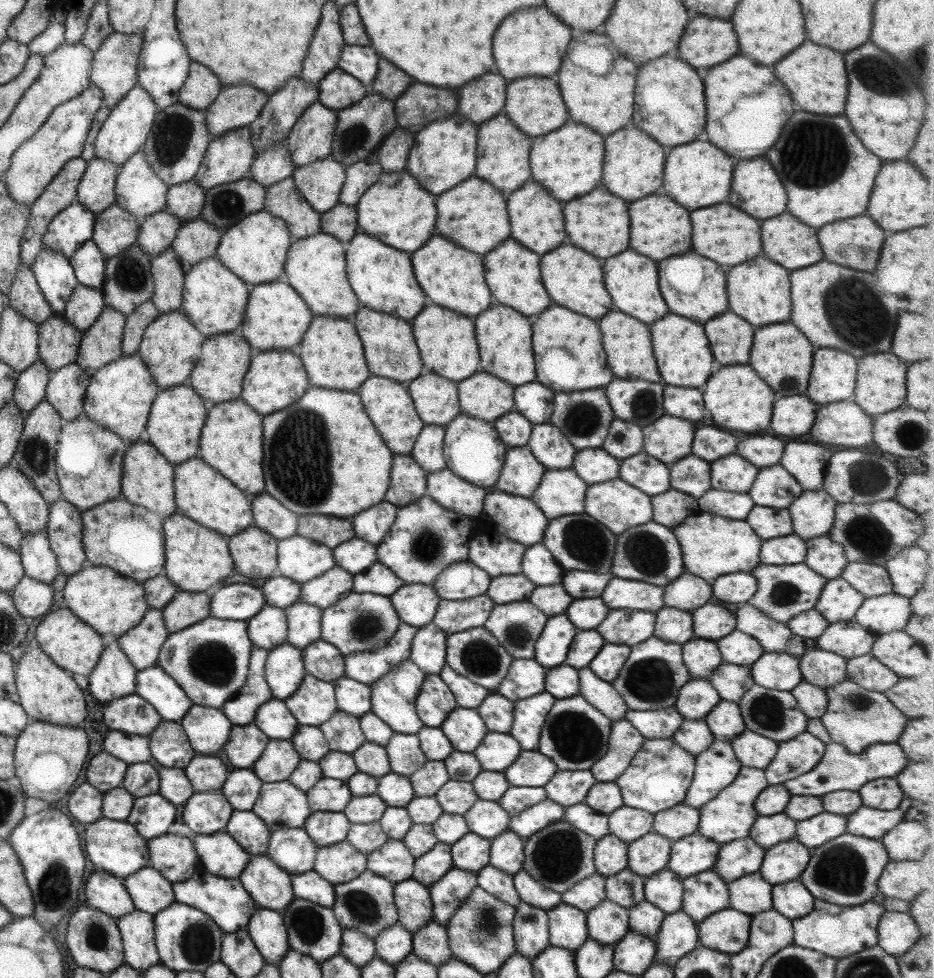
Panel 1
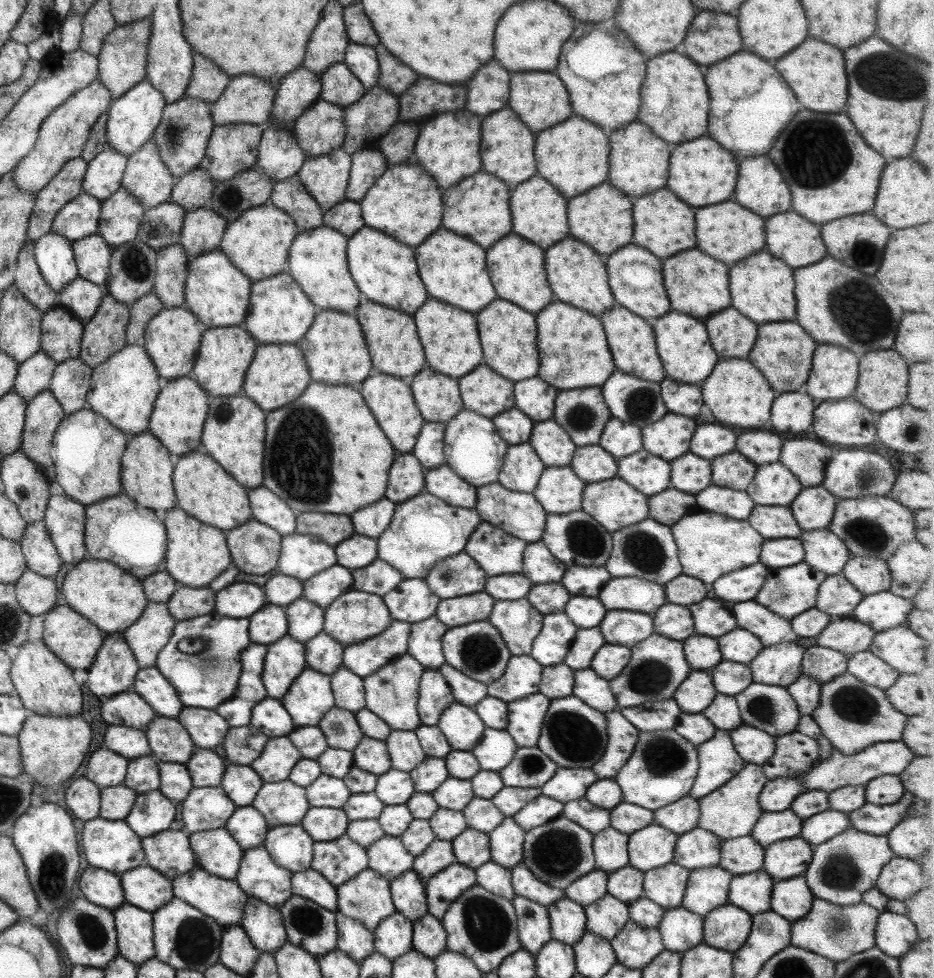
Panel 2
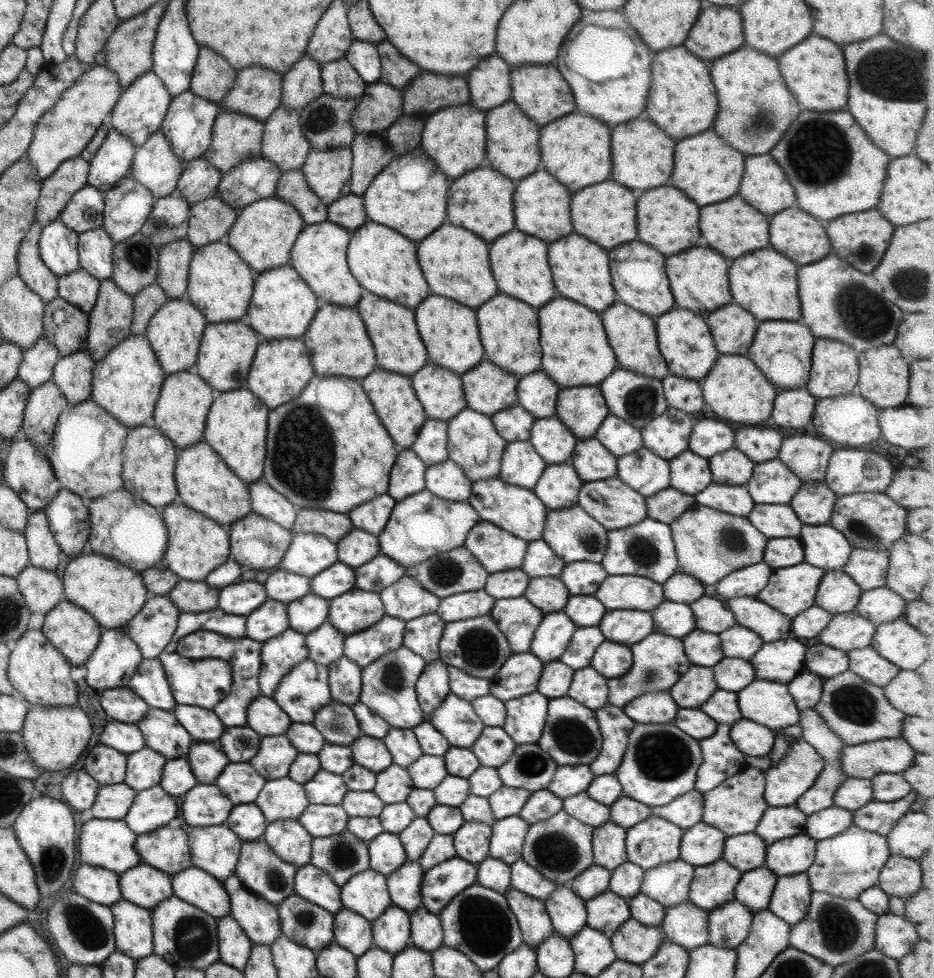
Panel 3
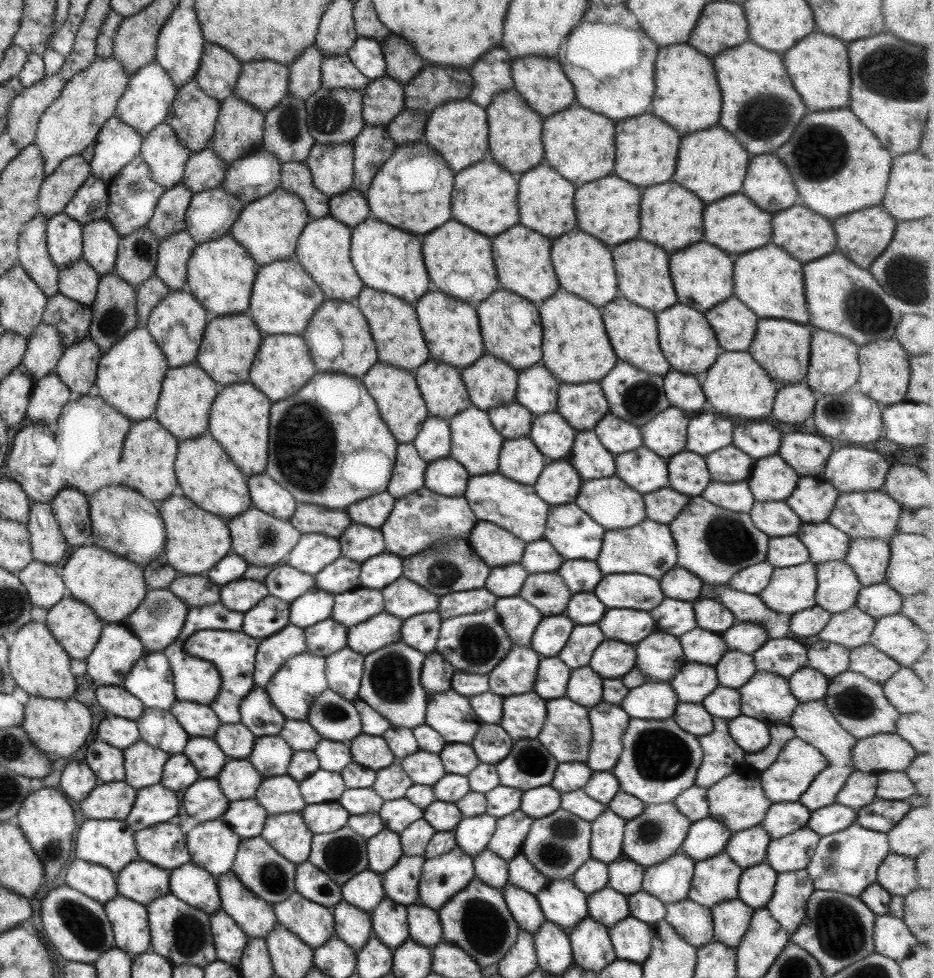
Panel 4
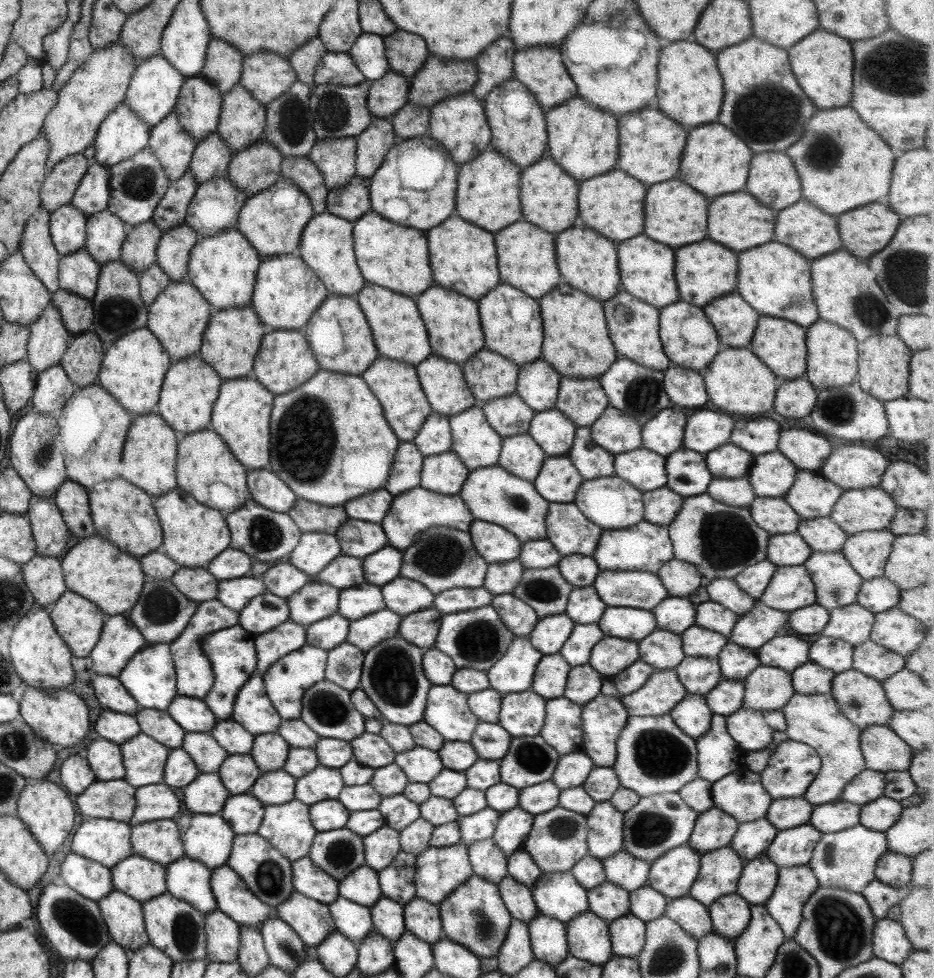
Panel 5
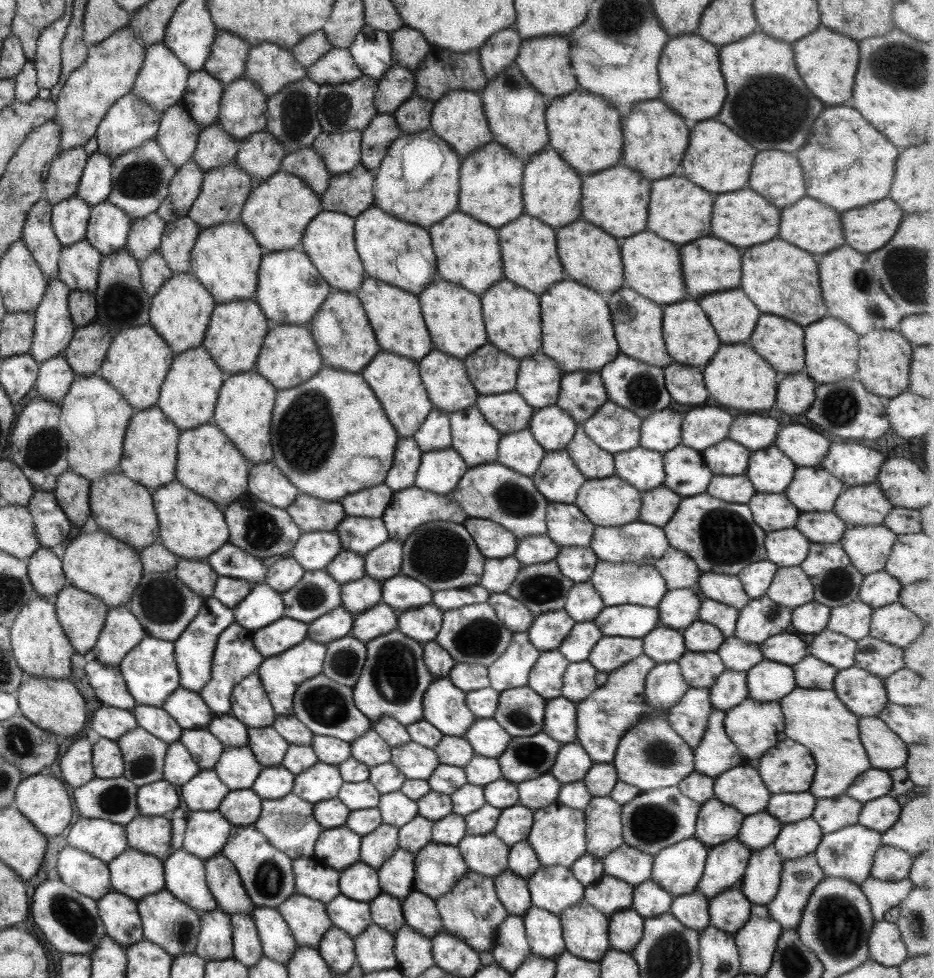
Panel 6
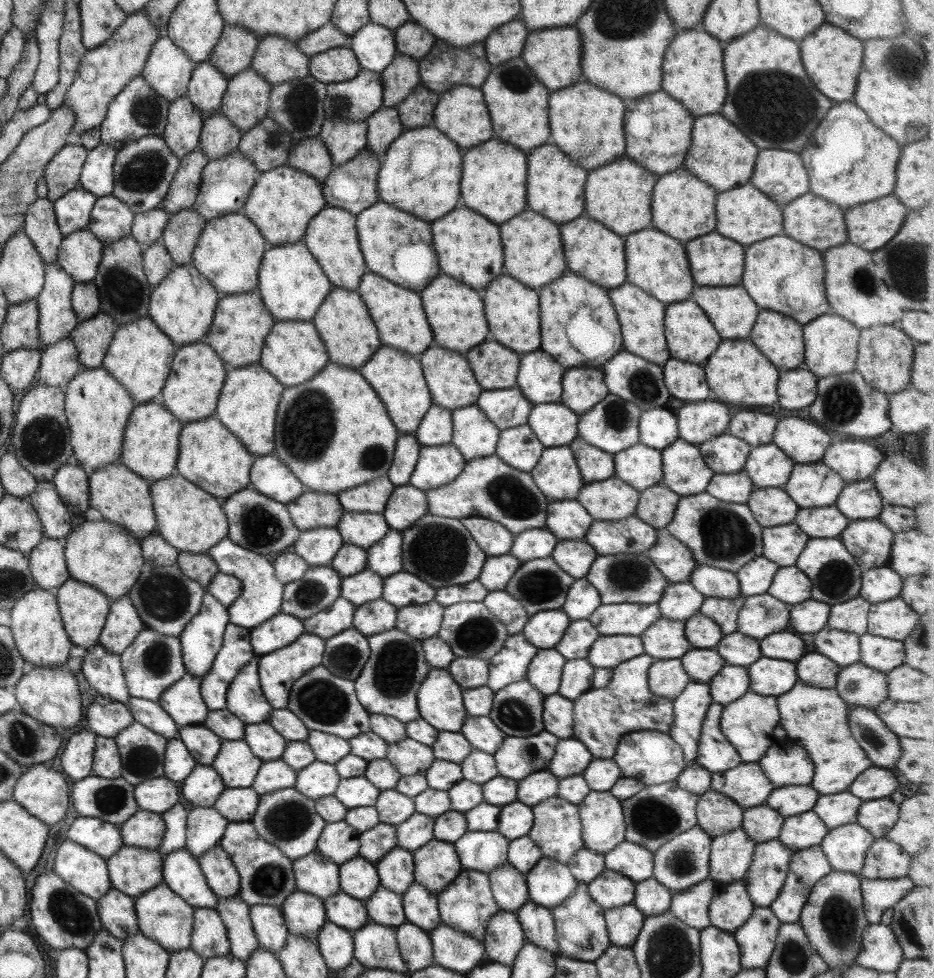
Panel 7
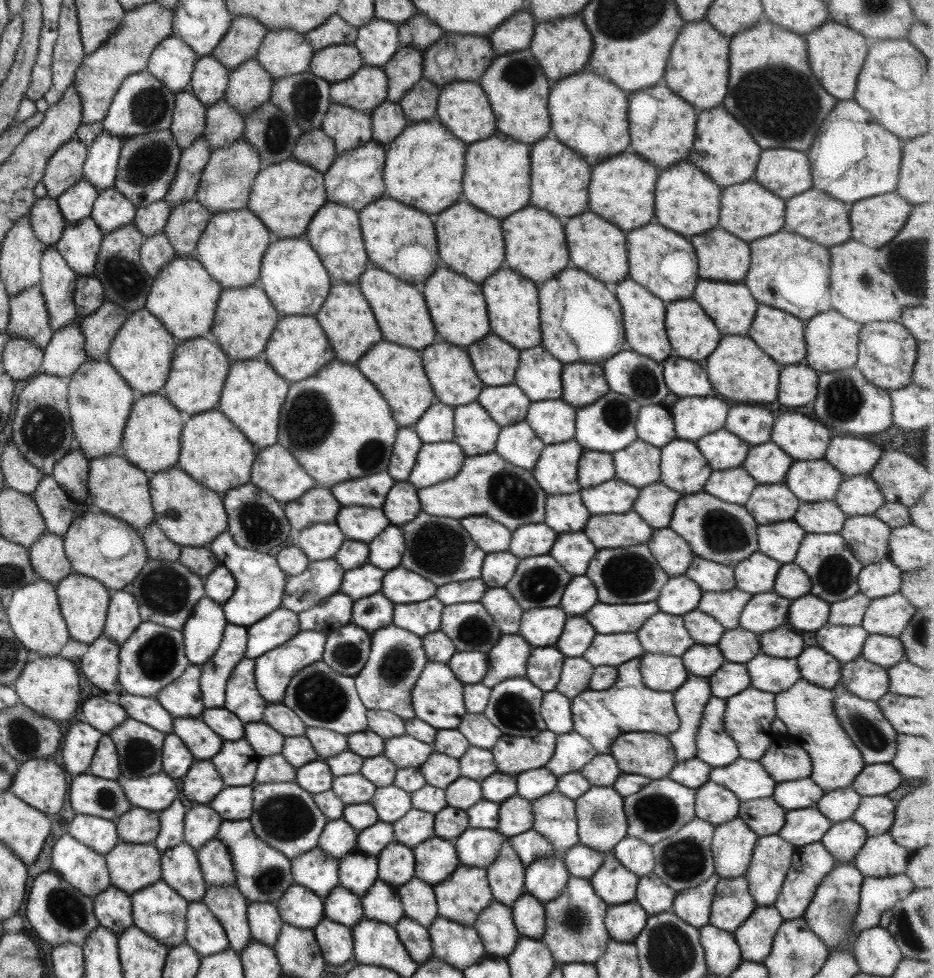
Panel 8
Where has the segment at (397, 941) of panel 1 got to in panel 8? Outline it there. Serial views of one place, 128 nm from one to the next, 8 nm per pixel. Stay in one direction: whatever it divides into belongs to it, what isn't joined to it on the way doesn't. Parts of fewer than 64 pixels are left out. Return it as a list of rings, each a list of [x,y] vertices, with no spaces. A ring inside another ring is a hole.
[[[377,879],[360,901],[363,917],[369,920],[393,927],[404,916],[397,889],[382,880]]]

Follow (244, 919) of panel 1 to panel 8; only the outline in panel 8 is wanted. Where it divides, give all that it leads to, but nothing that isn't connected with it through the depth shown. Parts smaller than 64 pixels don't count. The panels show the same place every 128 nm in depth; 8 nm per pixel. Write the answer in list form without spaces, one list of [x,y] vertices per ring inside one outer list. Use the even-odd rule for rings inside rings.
[[[182,842],[166,850],[160,860],[160,881],[167,884],[188,903],[200,902],[207,885],[196,857],[196,851]]]

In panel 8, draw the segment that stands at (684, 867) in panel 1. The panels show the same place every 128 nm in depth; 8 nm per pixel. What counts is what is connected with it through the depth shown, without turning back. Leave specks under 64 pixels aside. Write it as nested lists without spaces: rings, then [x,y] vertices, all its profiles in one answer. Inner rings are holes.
[[[708,780],[696,789],[694,816],[719,826],[738,816],[740,800],[729,790]]]

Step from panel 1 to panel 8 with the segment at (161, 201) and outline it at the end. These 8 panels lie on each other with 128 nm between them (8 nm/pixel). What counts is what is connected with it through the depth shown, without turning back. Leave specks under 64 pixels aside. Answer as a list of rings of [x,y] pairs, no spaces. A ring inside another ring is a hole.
[[[189,89],[174,96],[174,107],[170,122],[170,133],[180,151],[187,149],[191,143],[202,137],[205,120],[204,107]]]

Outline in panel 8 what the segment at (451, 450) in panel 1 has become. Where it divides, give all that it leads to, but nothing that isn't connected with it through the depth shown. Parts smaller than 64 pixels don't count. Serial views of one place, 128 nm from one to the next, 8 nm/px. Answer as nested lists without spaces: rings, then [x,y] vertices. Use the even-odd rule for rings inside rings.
[[[475,401],[456,406],[453,417],[453,442],[459,445],[463,454],[477,456],[493,452],[500,429],[498,424]]]

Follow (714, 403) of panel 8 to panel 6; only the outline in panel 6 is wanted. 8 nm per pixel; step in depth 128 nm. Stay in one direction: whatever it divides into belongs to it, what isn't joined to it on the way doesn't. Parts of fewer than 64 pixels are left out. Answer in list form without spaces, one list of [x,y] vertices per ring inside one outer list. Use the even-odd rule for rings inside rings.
[[[693,408],[682,417],[680,444],[701,452],[728,438],[732,419],[719,408]]]

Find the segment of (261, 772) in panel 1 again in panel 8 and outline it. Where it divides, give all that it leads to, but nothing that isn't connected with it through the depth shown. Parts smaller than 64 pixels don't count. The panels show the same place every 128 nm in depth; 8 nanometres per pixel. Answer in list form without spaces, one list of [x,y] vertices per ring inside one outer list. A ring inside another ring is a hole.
[[[262,720],[244,723],[243,725],[243,739],[249,743],[249,746],[255,751],[257,756],[263,757],[280,754],[284,743],[284,736]]]

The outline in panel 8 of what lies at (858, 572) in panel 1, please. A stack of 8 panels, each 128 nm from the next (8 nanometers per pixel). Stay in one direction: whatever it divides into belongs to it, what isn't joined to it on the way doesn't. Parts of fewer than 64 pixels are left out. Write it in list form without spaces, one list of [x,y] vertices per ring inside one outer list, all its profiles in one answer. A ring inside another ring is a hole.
[[[874,515],[847,517],[838,534],[862,566],[887,558],[890,529]]]

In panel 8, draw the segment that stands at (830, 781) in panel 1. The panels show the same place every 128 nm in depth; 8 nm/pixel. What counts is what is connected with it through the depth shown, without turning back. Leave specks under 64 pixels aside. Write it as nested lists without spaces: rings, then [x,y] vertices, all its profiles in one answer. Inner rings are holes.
[[[837,683],[833,688],[834,713],[841,728],[859,749],[863,762],[867,764],[889,764],[896,753],[896,736],[898,735],[891,725],[883,718],[876,702],[863,700],[853,696]]]

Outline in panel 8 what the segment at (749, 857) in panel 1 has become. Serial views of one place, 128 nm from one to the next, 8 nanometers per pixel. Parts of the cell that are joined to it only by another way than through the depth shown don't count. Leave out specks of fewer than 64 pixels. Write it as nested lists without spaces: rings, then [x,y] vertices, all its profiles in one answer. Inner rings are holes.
[[[772,797],[746,800],[738,806],[738,817],[758,837],[776,835],[783,826],[784,812]]]

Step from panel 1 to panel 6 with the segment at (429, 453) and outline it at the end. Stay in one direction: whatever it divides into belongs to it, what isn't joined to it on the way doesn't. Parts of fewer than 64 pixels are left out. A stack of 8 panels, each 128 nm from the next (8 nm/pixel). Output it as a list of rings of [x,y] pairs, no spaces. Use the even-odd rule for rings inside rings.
[[[432,408],[412,438],[422,453],[450,448],[450,424],[447,413]]]

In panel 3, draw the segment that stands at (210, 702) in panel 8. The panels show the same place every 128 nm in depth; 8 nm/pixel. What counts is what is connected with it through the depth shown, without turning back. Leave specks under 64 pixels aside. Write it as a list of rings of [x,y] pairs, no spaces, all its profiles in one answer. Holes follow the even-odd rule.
[[[196,631],[181,637],[176,644],[176,652],[182,657],[201,660],[216,658],[225,661],[232,670],[232,681],[229,694],[224,696],[212,711],[225,727],[239,727],[246,725],[246,710],[248,704],[260,696],[258,676],[260,673],[260,654],[262,643],[248,638],[227,638],[215,632]]]

